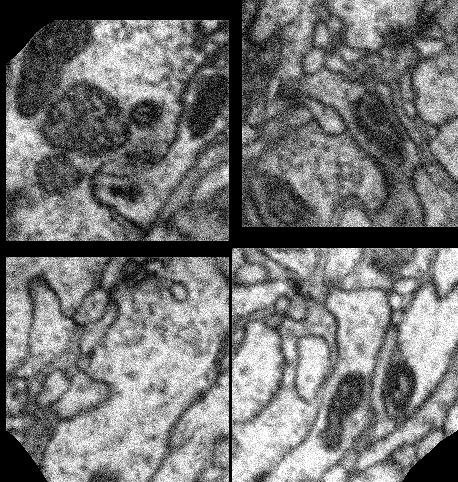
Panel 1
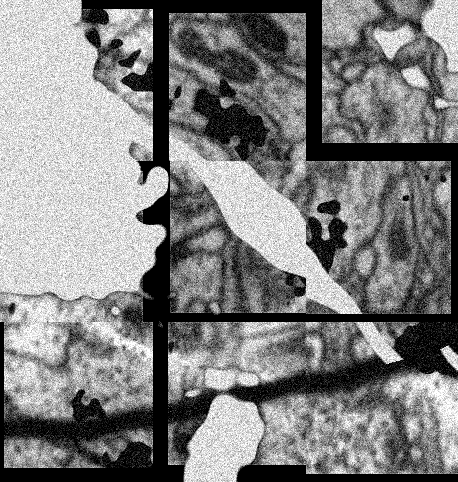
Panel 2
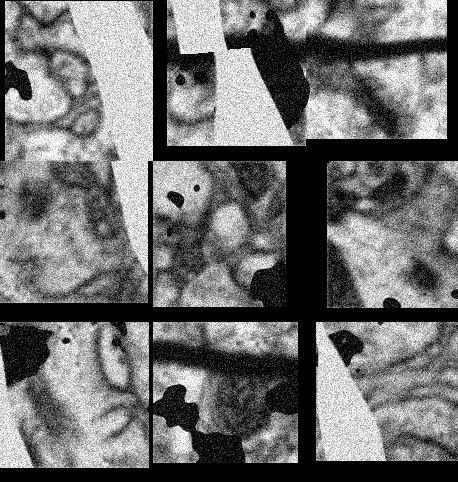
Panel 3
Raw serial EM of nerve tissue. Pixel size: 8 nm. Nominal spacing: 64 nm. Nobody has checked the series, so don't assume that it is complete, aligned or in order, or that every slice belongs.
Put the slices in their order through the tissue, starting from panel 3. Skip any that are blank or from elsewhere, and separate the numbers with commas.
3, 2, 1

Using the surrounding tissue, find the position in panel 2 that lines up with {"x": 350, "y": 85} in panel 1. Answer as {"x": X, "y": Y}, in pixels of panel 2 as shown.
{"x": 400, "y": 279}

